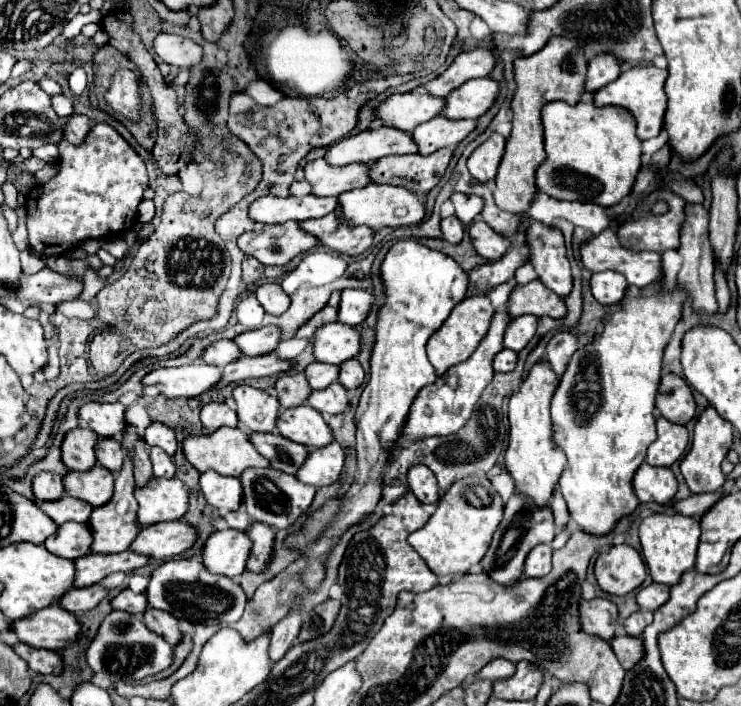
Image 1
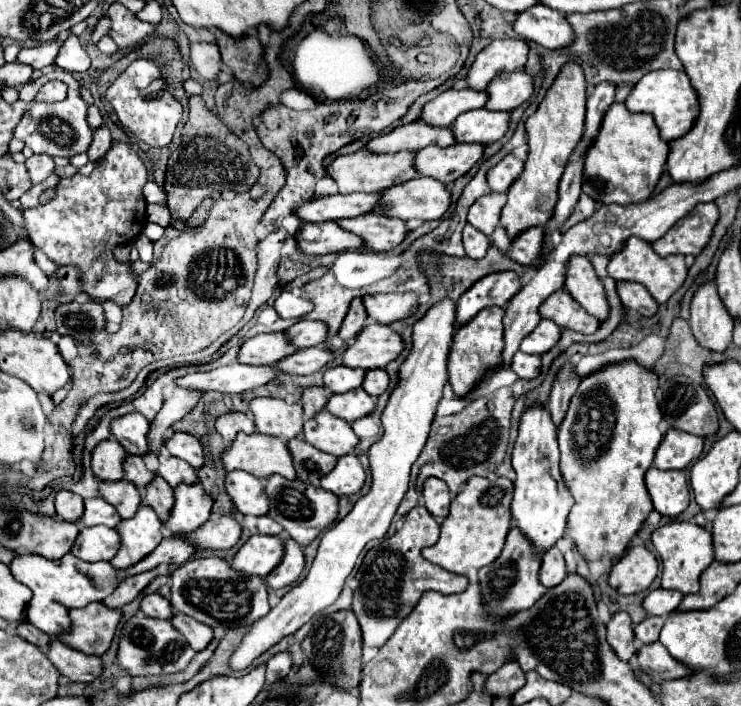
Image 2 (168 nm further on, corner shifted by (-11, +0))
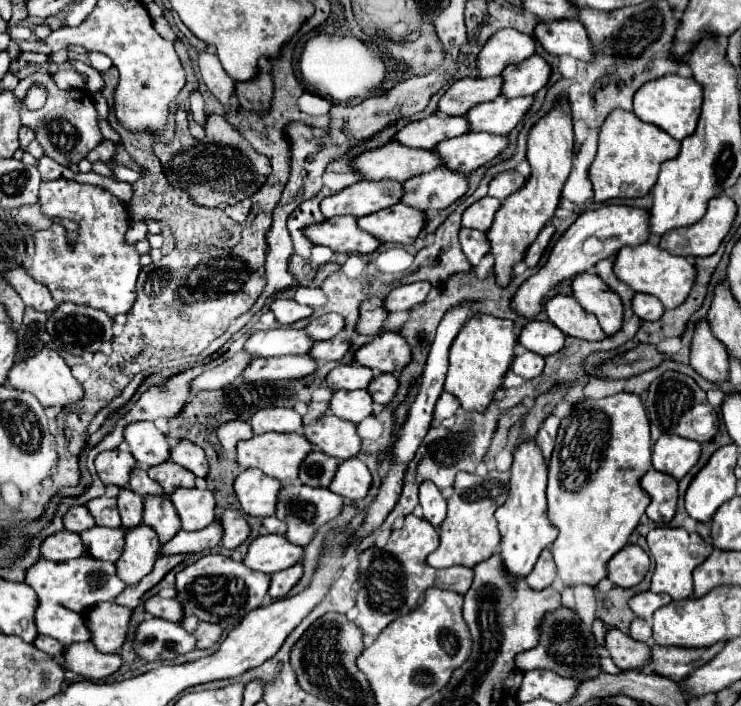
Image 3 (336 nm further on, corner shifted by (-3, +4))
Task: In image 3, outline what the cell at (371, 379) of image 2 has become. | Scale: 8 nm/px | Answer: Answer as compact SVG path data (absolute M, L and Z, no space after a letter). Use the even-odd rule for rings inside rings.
M389 372L377 374L367 386L367 392L371 394L371 398L379 404L389 404L391 398L395 396L395 390L397 390L397 378Z

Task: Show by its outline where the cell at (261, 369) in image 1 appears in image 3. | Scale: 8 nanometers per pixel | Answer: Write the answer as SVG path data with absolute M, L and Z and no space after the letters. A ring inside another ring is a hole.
M335 336L335 338L323 340L323 342L315 342L313 348L307 352L307 356L313 358L317 364L323 364L323 362L331 362L331 360L341 360L347 350L349 350L349 340Z

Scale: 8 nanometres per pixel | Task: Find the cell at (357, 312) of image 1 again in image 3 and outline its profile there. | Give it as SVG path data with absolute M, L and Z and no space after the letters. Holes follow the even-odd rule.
M415 282L407 286L399 286L389 292L389 296L383 300L383 308L387 312L399 312L399 310L411 310L413 306L425 302L427 292L431 290L429 282Z

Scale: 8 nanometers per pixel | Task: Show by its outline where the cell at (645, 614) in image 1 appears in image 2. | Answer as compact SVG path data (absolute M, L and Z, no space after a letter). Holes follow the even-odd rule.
M647 616L641 624L635 626L635 638L643 644L653 644L655 640L659 640L663 622L665 622L665 618L661 618L661 616Z

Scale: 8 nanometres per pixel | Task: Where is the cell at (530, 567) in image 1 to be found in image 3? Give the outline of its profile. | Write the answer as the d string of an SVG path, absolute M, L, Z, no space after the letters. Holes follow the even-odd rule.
M543 550L543 554L539 556L539 562L535 564L535 568L531 570L531 574L527 576L527 584L533 586L535 590L543 590L547 586L551 586L557 578L557 566L553 560L551 550Z

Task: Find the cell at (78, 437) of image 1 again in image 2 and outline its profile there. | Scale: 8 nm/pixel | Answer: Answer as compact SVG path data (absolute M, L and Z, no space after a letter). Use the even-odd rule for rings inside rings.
M115 438L101 442L93 450L93 458L91 458L91 466L93 466L95 476L103 482L123 480L125 478L125 472L123 472L125 458L127 458L127 452L123 450L123 446Z

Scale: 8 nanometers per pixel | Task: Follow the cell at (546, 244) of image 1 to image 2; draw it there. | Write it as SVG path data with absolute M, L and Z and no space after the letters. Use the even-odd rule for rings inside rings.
M587 256L571 258L567 266L567 292L597 320L609 318L609 304L605 298L605 286L595 274L593 264Z

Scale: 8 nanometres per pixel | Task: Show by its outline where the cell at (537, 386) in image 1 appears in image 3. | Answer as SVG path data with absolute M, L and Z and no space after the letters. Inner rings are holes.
M529 438L521 442L513 452L509 496L505 504L501 504L495 512L495 518L499 522L499 532L501 532L499 554L503 558L503 564L511 580L515 576L527 576L533 570L541 550L551 546L551 542L557 536L557 526L551 524L547 516L545 486L547 486L547 462L535 438Z

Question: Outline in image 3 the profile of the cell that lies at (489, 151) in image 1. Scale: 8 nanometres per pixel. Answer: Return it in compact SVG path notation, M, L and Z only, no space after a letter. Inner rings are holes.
M505 170L493 176L493 180L489 182L489 196L495 196L499 200L507 198L509 194L513 194L515 190L519 190L519 186L525 182L525 178L517 172L517 170Z

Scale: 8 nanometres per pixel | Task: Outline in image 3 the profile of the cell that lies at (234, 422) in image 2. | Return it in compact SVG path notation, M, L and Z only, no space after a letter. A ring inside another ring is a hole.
M229 420L217 428L217 438L229 454L235 454L235 446L239 440L245 440L251 436L253 436L253 430L249 422L243 422L243 420Z

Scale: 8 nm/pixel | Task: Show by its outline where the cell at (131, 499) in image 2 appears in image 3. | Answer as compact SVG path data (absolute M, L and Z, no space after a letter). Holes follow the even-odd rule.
M121 488L119 498L117 498L117 506L119 506L123 528L131 528L131 526L141 524L143 498L139 494L133 494L129 488Z

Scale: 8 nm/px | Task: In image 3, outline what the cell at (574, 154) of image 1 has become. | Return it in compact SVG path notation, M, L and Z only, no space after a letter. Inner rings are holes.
M613 110L599 130L599 148L589 168L595 200L607 202L611 198L641 198L657 182L659 166L677 156L681 144L655 124L639 120L633 112Z

